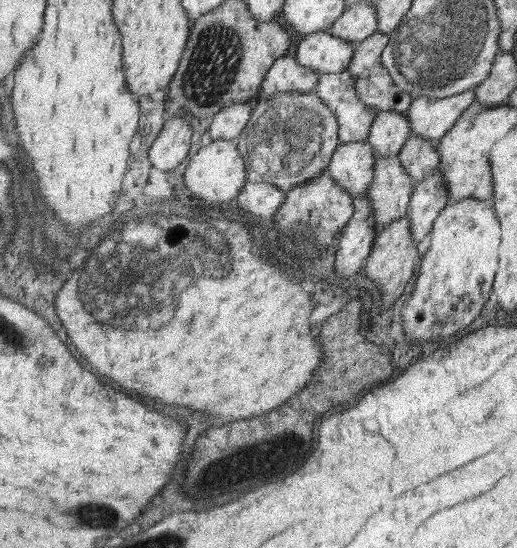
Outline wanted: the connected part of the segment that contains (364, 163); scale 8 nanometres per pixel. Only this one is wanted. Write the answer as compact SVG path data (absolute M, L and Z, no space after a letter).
M368 140L340 144L326 173L354 198L362 197L374 180L376 153Z

